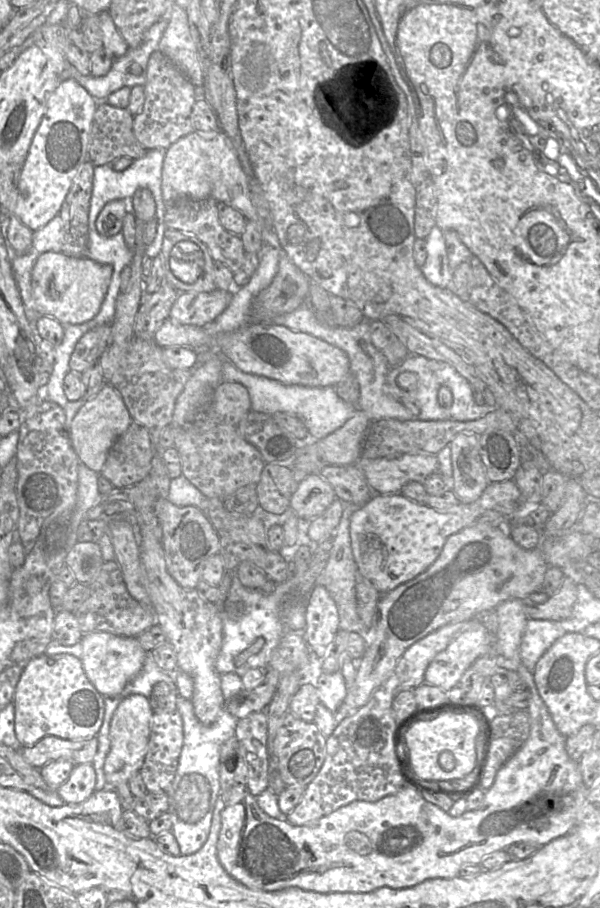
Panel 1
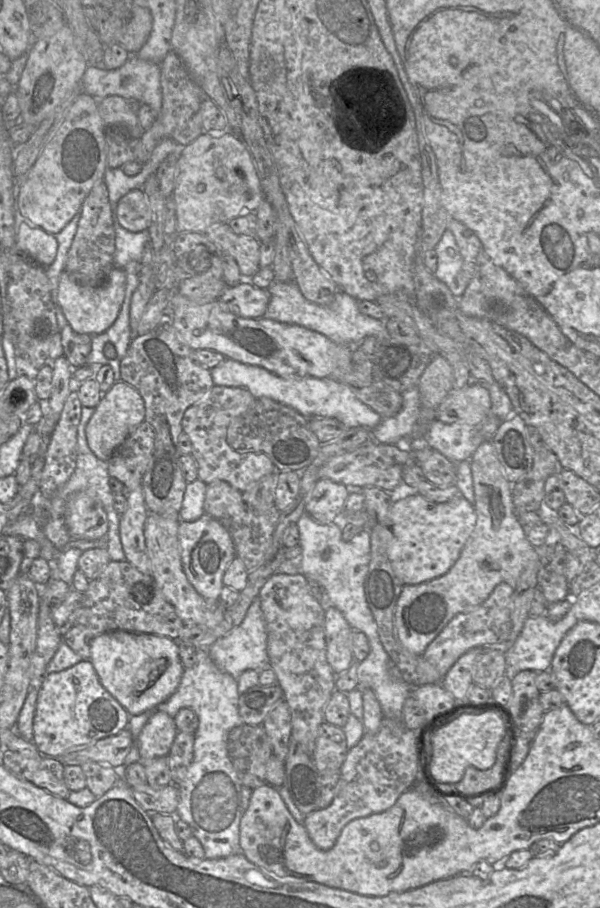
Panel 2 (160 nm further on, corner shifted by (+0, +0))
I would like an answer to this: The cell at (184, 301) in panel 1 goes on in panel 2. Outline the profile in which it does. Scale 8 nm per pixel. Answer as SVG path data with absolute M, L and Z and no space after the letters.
M250 280L240 281L228 286L218 301L237 316L243 318L264 318L270 301L267 289L256 287Z

